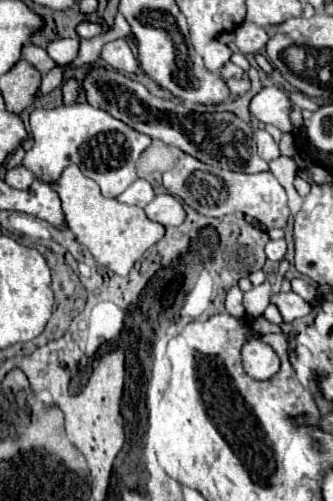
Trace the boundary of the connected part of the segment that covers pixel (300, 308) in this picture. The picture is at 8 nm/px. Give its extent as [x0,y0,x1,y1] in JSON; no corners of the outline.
[270,292,312,322]

